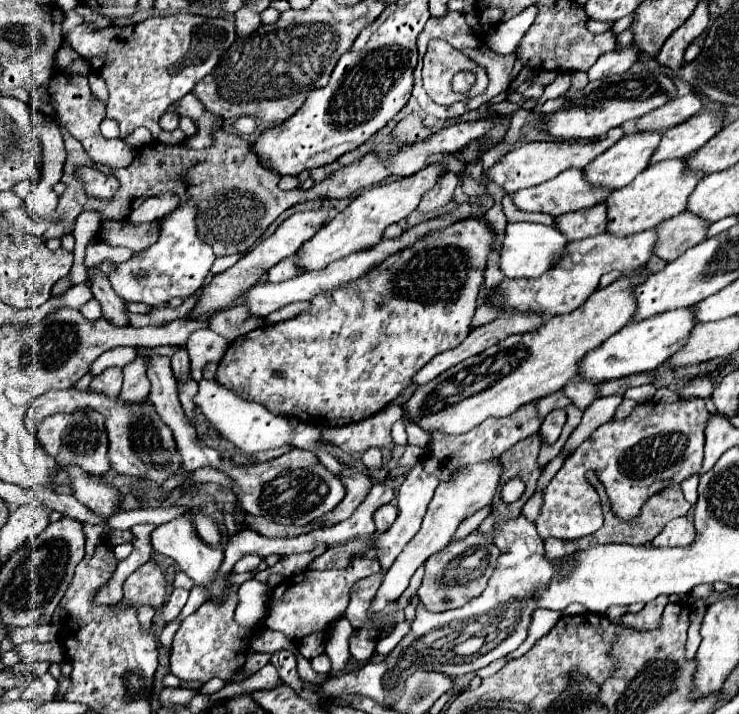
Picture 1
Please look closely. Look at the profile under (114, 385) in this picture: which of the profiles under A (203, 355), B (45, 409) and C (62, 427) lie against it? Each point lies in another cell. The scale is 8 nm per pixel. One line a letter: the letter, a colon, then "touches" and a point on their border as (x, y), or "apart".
A: apart
B: touches (103, 392)
C: apart

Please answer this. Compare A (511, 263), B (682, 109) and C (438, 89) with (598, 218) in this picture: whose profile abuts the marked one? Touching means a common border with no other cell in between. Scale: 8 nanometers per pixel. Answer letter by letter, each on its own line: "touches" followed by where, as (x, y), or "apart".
A: touches (561, 232)
B: apart
C: apart

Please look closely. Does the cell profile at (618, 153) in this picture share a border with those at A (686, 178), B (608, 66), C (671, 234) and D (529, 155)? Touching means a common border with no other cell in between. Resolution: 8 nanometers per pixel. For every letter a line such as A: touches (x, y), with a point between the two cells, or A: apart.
A: touches (632, 179)
B: apart
C: apart
D: touches (604, 151)

